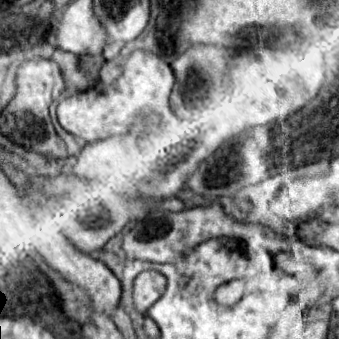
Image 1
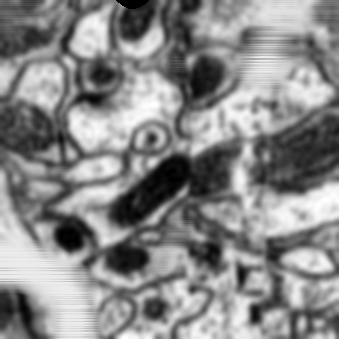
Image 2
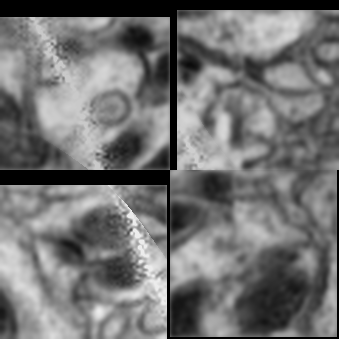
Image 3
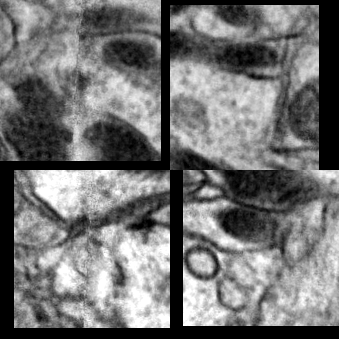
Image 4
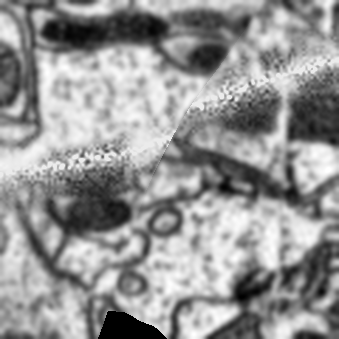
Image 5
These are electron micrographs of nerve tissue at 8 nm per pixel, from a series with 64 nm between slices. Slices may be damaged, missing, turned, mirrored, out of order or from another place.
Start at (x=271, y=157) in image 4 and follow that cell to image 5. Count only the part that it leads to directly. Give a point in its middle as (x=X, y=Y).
(x=16, y=132)

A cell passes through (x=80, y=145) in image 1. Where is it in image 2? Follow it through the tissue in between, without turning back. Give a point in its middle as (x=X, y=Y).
(x=72, y=155)

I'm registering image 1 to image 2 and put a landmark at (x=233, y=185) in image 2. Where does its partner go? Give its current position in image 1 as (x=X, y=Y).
(x=252, y=172)

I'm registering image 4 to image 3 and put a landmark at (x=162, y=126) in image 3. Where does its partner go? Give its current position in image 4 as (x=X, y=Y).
(x=147, y=114)

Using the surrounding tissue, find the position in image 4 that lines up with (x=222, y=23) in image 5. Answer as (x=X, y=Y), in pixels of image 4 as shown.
(x=112, y=18)

